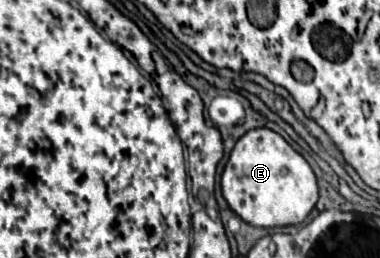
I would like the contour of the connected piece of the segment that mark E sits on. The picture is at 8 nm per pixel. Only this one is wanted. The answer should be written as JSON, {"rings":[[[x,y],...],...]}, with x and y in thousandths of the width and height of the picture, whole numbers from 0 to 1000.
{"rings":[[[668,496],[616,566],[584,667],[584,760],[647,868],[684,884],[789,868],[837,783],[832,682],[816,636],[726,512]]]}

